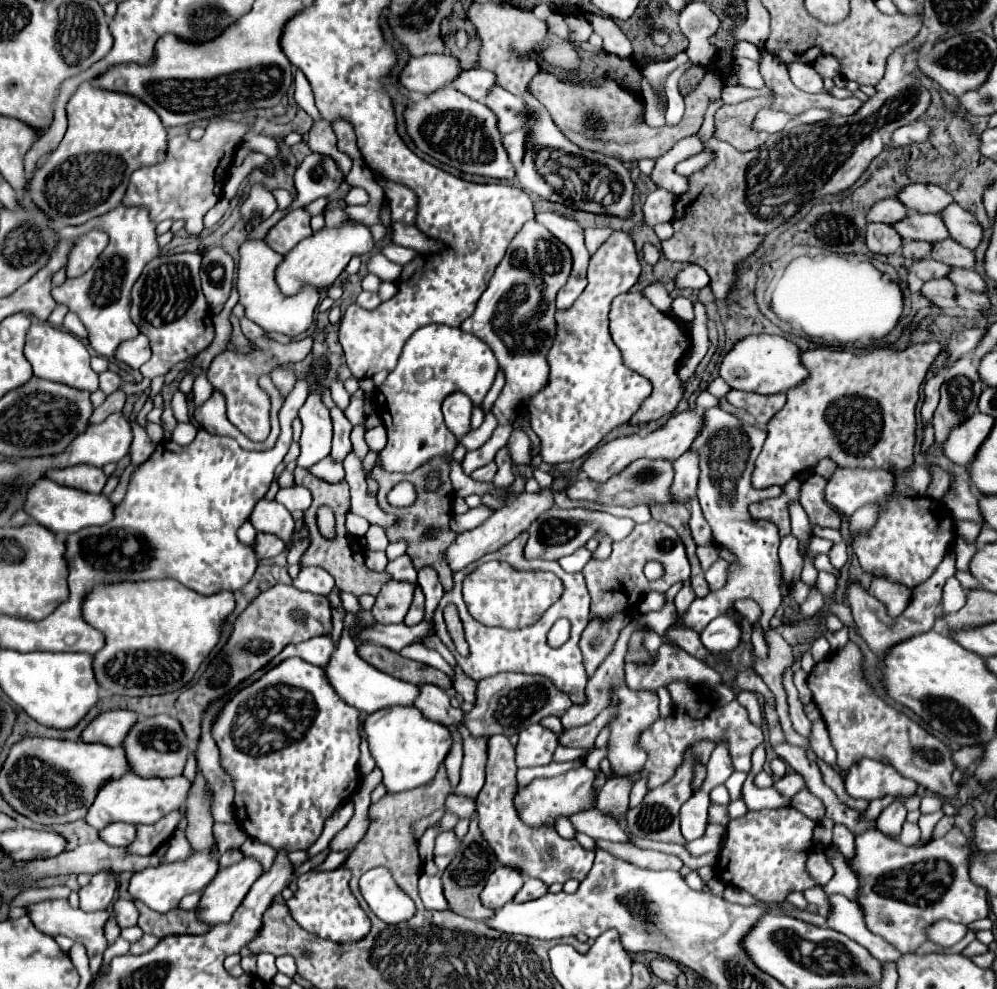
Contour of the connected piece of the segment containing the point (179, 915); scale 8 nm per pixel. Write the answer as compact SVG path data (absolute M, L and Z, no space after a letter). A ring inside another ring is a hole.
M135 901L135 905L139 907L139 913L141 913L139 927L143 929L143 933L151 933L159 939L163 939L167 935L201 935L201 933L207 933L207 929L209 929L207 925L197 921L195 909L193 911L173 909L169 913L157 913L137 901Z

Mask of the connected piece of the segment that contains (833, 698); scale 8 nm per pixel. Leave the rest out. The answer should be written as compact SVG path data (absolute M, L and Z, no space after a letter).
M847 643L845 647L829 653L827 659L819 661L807 679L813 703L821 711L831 743L837 751L839 769L847 771L853 763L869 757L891 765L897 773L917 781L933 793L947 799L957 795L957 785L951 781L951 773L955 769L951 749L941 739L925 731L917 721L887 705L867 683L863 671L861 649L855 643Z

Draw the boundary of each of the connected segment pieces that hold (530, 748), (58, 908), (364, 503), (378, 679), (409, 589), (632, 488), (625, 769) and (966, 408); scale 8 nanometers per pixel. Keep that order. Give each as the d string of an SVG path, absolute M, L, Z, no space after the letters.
M531 725L519 733L517 767L535 767L549 765L553 761L553 733L543 725Z
M53 899L53 901L41 901L41 903L35 903L35 905L29 905L29 917L33 921L33 925L55 937L55 935L67 935L71 937L73 941L85 945L87 949L87 955L89 955L89 961L91 961L91 973L97 973L101 961L103 961L103 951L107 949L107 939L105 939L105 921L109 919L109 913L85 913L81 909L73 909L69 907L67 899Z
M351 451L345 457L343 465L345 465L345 471L347 471L345 481L351 487L351 511L355 515L359 515L359 517L365 517L371 525L379 525L383 529L389 529L389 527L397 525L399 517L385 513L379 507L377 497L369 493L367 481L365 481L365 473L361 469L361 459L355 455L355 451Z
M343 629L339 641L339 647L337 651L333 653L329 665L325 667L325 673L333 685L333 689L339 693L339 697L363 711L363 713L375 713L379 709L385 709L385 707L393 707L393 705L405 705L405 707L411 707L415 703L415 699L419 697L419 685L413 685L413 683L407 683L407 681L401 681L397 677L391 677L379 669L375 669L373 665L369 665L367 661L363 661L359 655L357 655L357 649L353 647L353 639L351 635L347 633L347 629Z
M389 581L383 585L381 593L377 595L377 601L373 605L373 617L377 623L403 623L411 601L413 593L417 589L417 583L409 581Z
M637 459L633 461L627 469L623 469L617 477L611 477L605 483L579 479L573 487L569 487L567 495L571 499L587 499L603 505L625 505L625 507L635 507L635 505L655 505L661 501L671 501L669 487L673 481L673 463L671 461L649 461L649 459Z
M621 685L613 689L613 703L619 703L619 715L609 721L609 761L617 773L637 773L645 763L645 751L637 749L637 733L647 729L659 717L659 697L651 691L631 691L627 685Z
M969 355L955 361L945 373L945 383L941 385L941 403L933 417L935 441L945 443L953 427L967 421L977 411L977 401L981 395L981 379L977 377L977 367L969 361Z

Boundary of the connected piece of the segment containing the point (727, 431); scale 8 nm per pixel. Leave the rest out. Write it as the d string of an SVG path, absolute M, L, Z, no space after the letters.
M713 407L707 409L703 415L703 427L697 435L697 439L691 443L691 451L697 451L699 455L699 487L697 487L697 499L703 509L703 517L711 525L713 539L721 547L729 549L737 559L735 563L729 563L727 569L727 583L723 589L709 593L703 599L695 599L689 609L679 619L679 627L689 627L697 633L701 633L709 621L713 621L719 615L727 615L733 611L733 605L737 599L753 599L757 605L761 605L761 626L769 631L770 620L777 607L781 605L781 591L779 591L779 529L771 521L757 521L749 515L747 507L755 501L763 501L769 497L777 497L783 493L781 487L769 487L769 489L753 489L751 487L751 473L755 459L761 451L761 445L767 437L767 431L755 427L753 423L745 423L737 419L735 415Z

